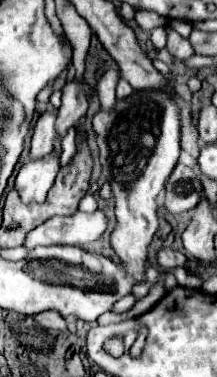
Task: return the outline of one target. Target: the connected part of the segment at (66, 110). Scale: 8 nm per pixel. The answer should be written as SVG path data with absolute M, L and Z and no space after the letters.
M70 82L62 90L62 106L56 116L56 138L54 138L54 152L60 154L60 140L64 134L76 126L76 122L86 114L88 100L84 94L84 88L76 82Z

